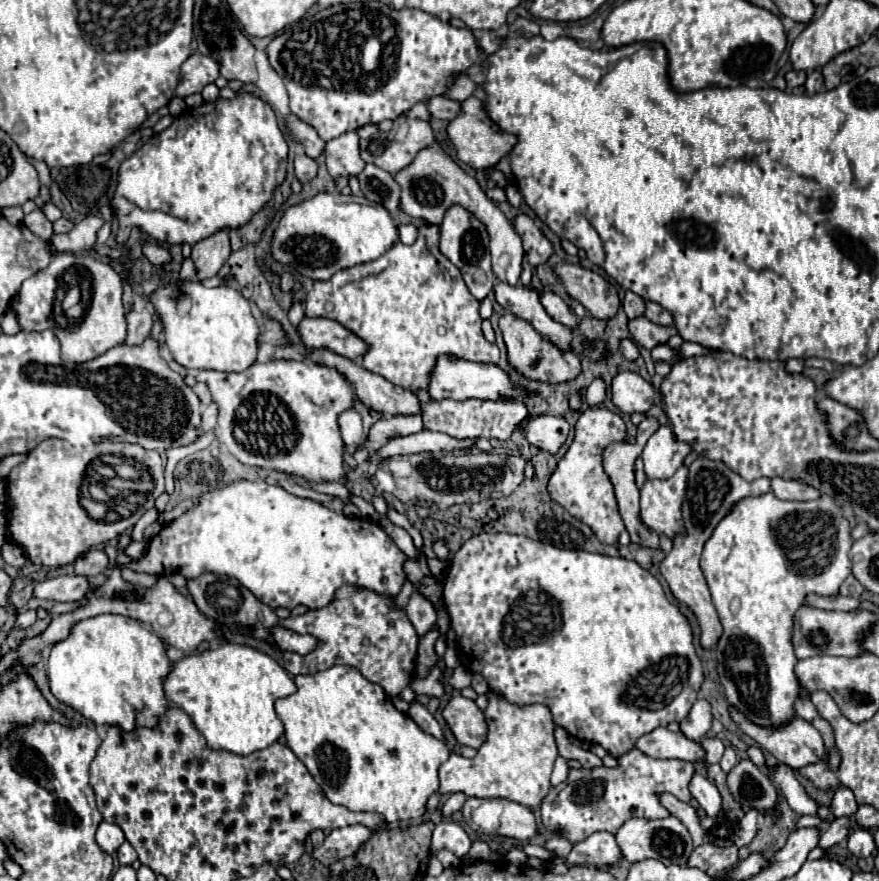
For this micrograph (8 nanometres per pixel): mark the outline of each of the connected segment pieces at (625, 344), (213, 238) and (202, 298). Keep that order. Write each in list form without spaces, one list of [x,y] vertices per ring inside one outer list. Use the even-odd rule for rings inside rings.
[[[623,339],[619,349],[621,349],[623,357],[625,357],[625,359],[629,359],[629,361],[635,361],[635,359],[639,357],[639,349],[637,349],[637,345],[635,345],[631,339]]]
[[[221,229],[217,233],[209,235],[207,239],[201,239],[199,243],[195,243],[193,251],[191,251],[191,259],[197,267],[199,279],[217,275],[217,271],[227,261],[229,253],[231,253],[231,247],[229,247],[227,229]]]
[[[163,281],[149,293],[157,321],[163,325],[165,345],[171,357],[187,369],[245,371],[257,357],[259,325],[251,313],[249,301],[233,287],[205,287],[201,281]]]

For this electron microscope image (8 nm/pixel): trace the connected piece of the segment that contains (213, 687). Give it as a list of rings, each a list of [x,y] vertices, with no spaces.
[[[226,640],[217,649],[187,655],[173,663],[163,689],[167,699],[191,717],[209,749],[225,749],[235,755],[251,755],[283,735],[283,723],[277,719],[273,703],[297,691],[293,679],[273,657]]]

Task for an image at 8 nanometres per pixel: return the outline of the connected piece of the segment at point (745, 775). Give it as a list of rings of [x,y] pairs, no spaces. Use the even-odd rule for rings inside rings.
[[[749,759],[739,761],[727,775],[727,789],[731,791],[733,799],[747,811],[775,811],[779,803],[779,793],[761,769],[757,769]]]

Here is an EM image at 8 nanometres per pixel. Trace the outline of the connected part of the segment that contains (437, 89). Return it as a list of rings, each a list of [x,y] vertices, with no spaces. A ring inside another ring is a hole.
[[[381,1],[333,5],[305,17],[289,25],[267,45],[267,57],[289,93],[291,113],[313,125],[325,141],[367,123],[397,119],[413,103],[443,95],[453,75],[463,73],[473,63],[481,63],[477,41],[469,29],[457,29],[421,9],[397,11]]]

